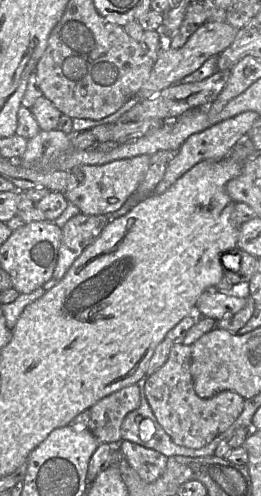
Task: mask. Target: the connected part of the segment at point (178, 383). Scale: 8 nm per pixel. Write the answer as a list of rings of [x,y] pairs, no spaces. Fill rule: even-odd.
[[[173,344],[164,365],[146,378],[144,392],[158,423],[180,446],[200,449],[227,430],[244,408],[244,398],[236,392],[222,391],[202,399],[194,389],[190,372],[192,348],[190,345]]]

